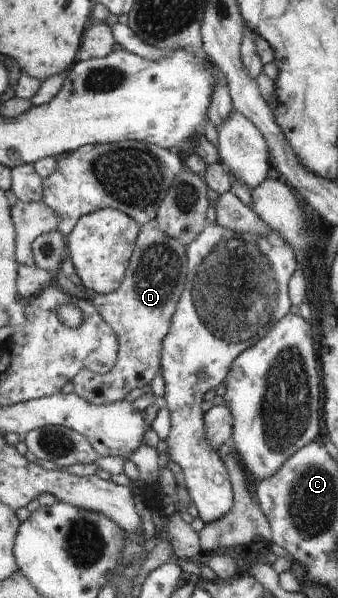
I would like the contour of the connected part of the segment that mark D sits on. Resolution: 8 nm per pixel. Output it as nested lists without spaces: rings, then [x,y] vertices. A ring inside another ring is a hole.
[[[151,220],[147,224],[140,226],[140,232],[135,242],[134,250],[129,260],[125,277],[117,291],[105,295],[95,296],[91,300],[91,304],[107,324],[111,324],[115,333],[119,336],[119,351],[117,362],[107,373],[91,372],[87,368],[79,370],[71,382],[75,387],[74,394],[81,396],[83,400],[87,400],[90,404],[103,405],[112,404],[125,399],[135,388],[143,389],[155,378],[156,372],[160,370],[161,350],[163,348],[163,340],[169,333],[172,317],[177,309],[177,302],[182,296],[185,282],[188,259],[186,247],[183,242],[179,242],[177,238],[167,236],[157,220]]]

